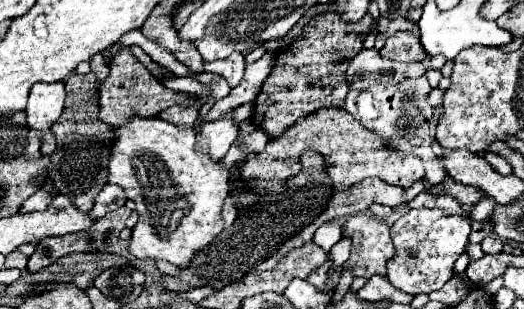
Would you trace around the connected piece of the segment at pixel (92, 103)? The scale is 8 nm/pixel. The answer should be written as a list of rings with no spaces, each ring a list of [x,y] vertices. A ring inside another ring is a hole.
[[[75,74],[65,82],[67,100],[63,116],[51,126],[57,138],[57,150],[51,154],[47,168],[59,194],[67,196],[79,210],[91,212],[93,200],[99,190],[107,184],[107,164],[111,156],[111,126],[99,120],[99,92],[95,88],[95,74]]]

